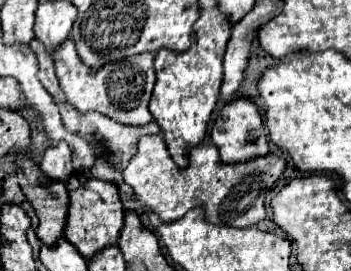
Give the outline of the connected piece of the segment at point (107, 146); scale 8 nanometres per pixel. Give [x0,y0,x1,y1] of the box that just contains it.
[29,39,159,171]

